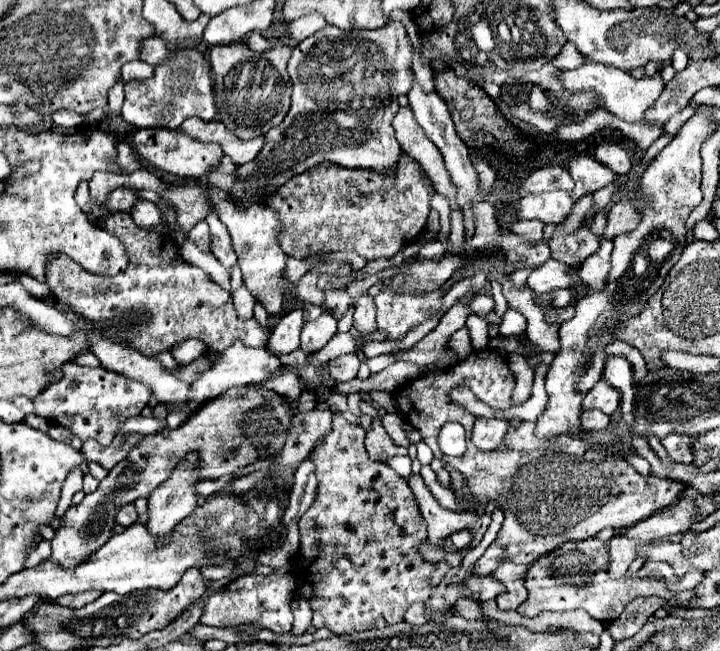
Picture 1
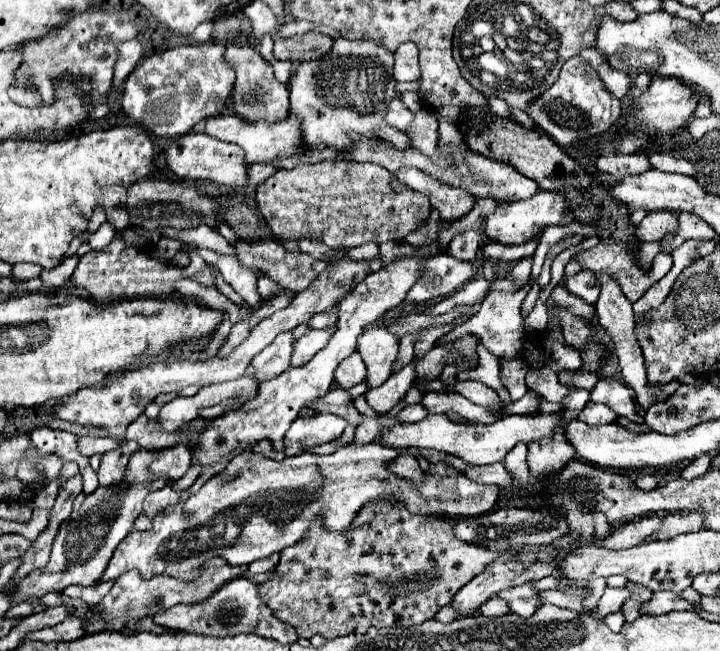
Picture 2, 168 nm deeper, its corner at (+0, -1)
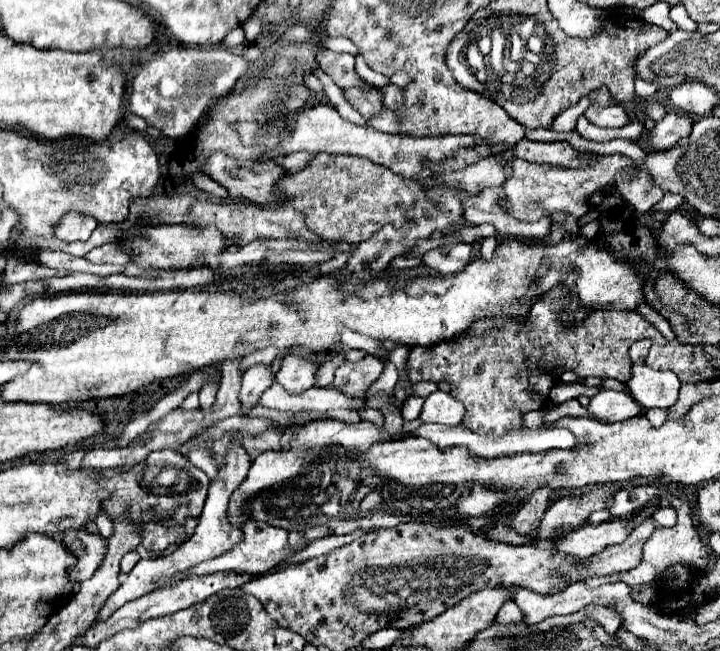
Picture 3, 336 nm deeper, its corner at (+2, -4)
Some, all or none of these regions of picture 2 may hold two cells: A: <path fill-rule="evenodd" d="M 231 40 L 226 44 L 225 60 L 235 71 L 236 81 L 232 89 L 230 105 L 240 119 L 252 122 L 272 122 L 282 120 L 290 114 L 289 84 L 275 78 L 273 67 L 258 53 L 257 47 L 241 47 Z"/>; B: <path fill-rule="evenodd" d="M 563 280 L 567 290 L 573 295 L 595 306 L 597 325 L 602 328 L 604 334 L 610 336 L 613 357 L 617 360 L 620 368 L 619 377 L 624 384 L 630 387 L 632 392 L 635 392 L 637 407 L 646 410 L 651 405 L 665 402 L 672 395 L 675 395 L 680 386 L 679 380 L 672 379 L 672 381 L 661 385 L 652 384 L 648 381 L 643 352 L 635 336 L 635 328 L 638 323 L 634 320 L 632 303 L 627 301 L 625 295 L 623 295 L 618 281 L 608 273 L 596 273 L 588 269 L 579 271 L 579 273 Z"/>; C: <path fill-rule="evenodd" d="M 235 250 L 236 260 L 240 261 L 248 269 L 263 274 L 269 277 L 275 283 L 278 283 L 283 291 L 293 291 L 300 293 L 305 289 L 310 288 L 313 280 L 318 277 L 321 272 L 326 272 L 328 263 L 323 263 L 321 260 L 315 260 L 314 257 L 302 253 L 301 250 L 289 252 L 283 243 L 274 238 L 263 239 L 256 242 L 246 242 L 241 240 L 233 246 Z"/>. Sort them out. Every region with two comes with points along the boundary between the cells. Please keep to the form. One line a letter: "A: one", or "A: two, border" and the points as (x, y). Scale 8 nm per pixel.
A: one
B: two, border (596, 273), (595, 279), (598, 284), (599, 294), (594, 305)
C: one

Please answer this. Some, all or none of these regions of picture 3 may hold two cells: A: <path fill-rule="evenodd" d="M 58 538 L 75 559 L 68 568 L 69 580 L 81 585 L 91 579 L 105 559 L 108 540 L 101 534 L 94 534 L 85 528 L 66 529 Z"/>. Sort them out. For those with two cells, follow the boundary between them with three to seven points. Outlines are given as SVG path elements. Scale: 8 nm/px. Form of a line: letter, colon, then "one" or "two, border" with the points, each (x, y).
A: one

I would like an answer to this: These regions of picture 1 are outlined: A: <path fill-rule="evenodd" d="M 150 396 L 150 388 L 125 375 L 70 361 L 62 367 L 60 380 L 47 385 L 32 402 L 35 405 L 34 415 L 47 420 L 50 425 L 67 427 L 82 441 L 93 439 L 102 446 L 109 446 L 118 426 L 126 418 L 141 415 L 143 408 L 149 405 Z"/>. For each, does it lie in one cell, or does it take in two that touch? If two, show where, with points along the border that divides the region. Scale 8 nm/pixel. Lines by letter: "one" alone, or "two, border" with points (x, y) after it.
A: one

